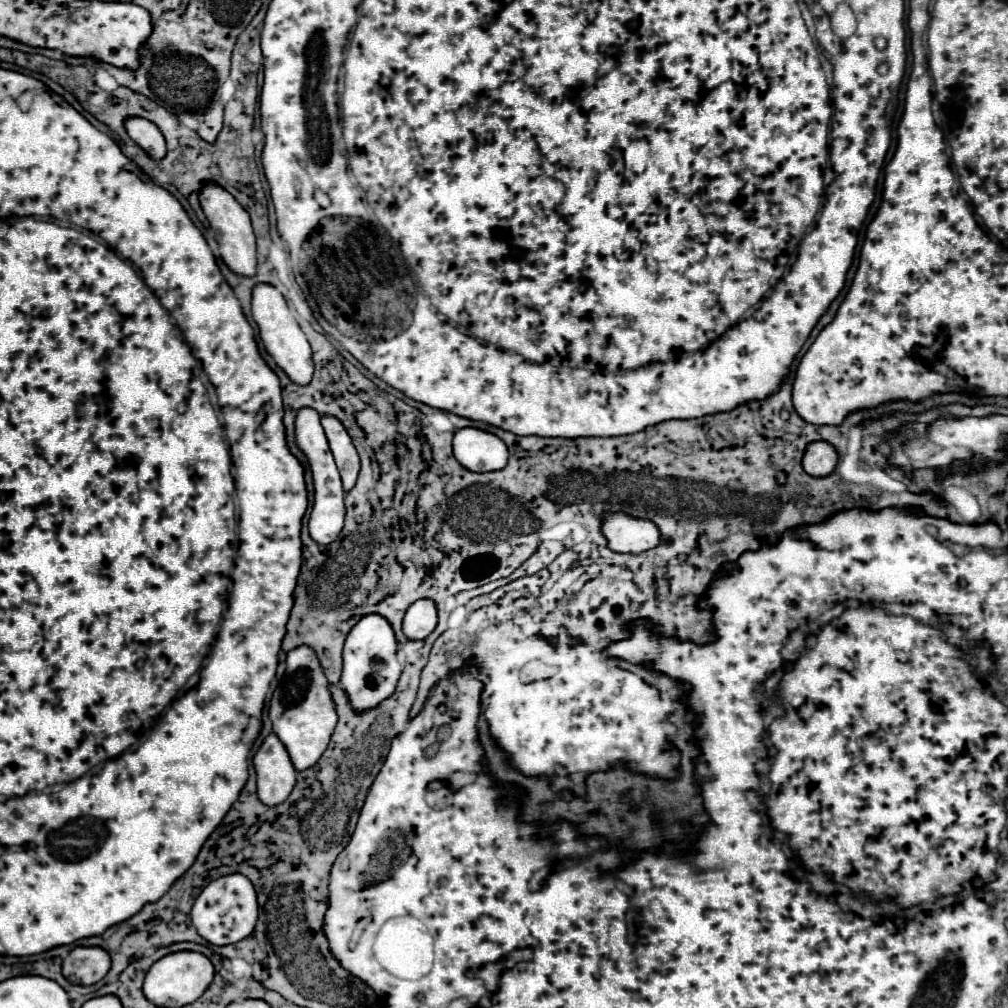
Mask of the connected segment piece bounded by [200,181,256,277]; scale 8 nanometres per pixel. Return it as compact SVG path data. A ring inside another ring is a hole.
M204 181L202 191L200 191L200 205L210 221L212 229L216 231L216 241L220 245L220 255L224 263L238 275L250 277L256 273L256 243L254 243L254 231L250 225L250 215L246 209L230 195L224 187L220 187L214 181Z

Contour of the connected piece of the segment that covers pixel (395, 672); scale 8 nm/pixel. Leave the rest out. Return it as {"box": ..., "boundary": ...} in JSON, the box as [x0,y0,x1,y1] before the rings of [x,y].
{"box":[342,615,402,711],"boundary":[[[364,615],[348,633],[344,643],[344,669],[342,669],[342,689],[350,695],[350,705],[356,711],[366,711],[366,707],[376,707],[382,699],[390,697],[400,679],[402,665],[396,659],[396,637],[390,623],[382,615]]]}

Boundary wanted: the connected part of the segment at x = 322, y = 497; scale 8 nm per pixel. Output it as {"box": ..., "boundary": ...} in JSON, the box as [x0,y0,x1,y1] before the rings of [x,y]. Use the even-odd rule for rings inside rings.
{"box":[296,407,346,545],"boundary":[[[310,407],[300,409],[298,415],[296,415],[296,443],[306,453],[308,461],[310,461],[312,477],[314,477],[314,507],[312,507],[310,521],[308,521],[310,537],[316,543],[328,545],[338,537],[338,533],[342,531],[342,525],[344,525],[344,513],[346,513],[346,509],[344,509],[344,489],[342,489],[342,479],[338,475],[332,451],[330,451],[328,441],[326,441],[324,429],[320,425],[320,415]]]}

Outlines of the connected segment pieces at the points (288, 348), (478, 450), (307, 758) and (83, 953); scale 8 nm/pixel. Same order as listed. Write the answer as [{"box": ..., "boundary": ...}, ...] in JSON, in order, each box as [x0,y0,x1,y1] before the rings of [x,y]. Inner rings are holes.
[{"box":[252,283,314,383],"boundary":[[[258,283],[252,291],[252,317],[258,323],[260,337],[264,341],[266,351],[272,355],[274,363],[290,375],[294,383],[308,383],[314,373],[314,363],[312,363],[312,351],[306,335],[298,327],[296,319],[292,317],[282,293],[270,285],[270,283]]]},{"box":[454,427,508,473],"boundary":[[[466,427],[454,435],[454,457],[468,471],[486,473],[506,467],[508,449],[494,433]]]},{"box":[268,645,338,771],"boundary":[[[300,645],[288,653],[286,673],[278,691],[280,693],[274,693],[270,701],[268,715],[274,725],[274,733],[288,749],[296,771],[304,771],[318,763],[338,723],[336,703],[332,699],[332,693],[328,691],[328,681],[324,677],[320,659],[312,647]]]},{"box":[62,947,110,985],"boundary":[[[74,947],[62,963],[64,977],[74,985],[92,985],[110,971],[110,955],[102,947]]]}]

